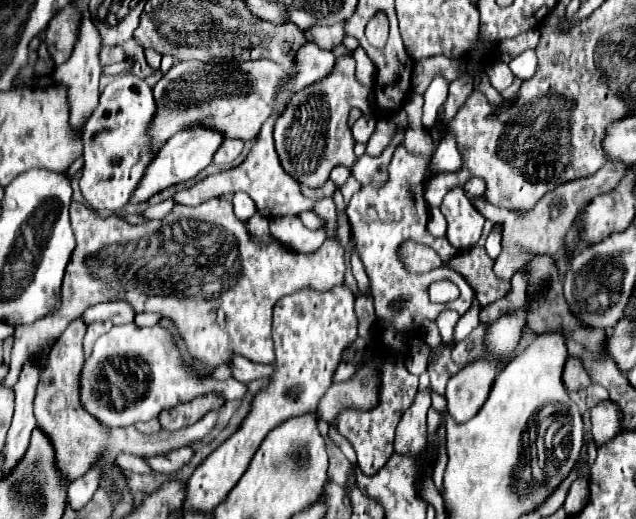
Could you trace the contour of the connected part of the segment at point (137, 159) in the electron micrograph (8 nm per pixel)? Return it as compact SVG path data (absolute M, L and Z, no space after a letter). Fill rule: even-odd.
M131 73L117 75L103 89L95 113L83 127L85 165L81 169L79 187L93 209L119 211L129 203L139 179L143 179L143 171L147 171L151 159L157 155L157 149L153 149L147 137L155 111L157 105L151 87Z

